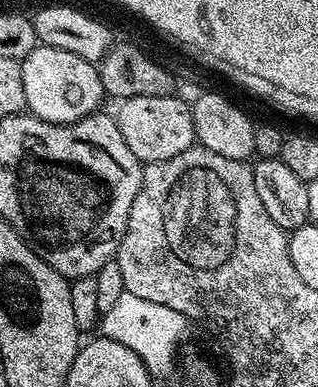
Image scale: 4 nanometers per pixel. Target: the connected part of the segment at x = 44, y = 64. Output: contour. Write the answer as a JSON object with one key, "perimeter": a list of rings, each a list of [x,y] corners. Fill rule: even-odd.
{"perimeter":[[[39,45],[25,59],[20,60],[23,73],[23,93],[28,114],[39,117],[43,121],[52,123],[74,123],[83,117],[94,114],[106,98],[105,90],[101,84],[101,72],[94,64],[75,53],[67,53],[67,49],[55,49]]]}

